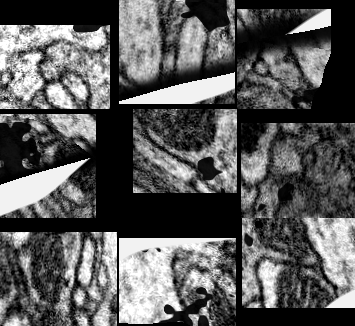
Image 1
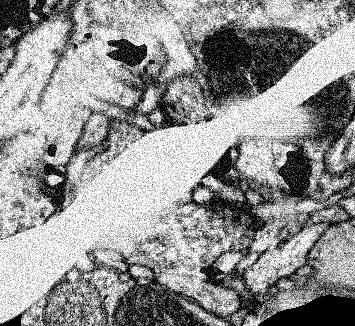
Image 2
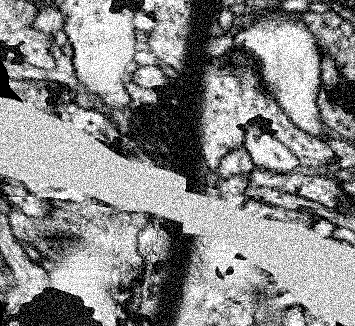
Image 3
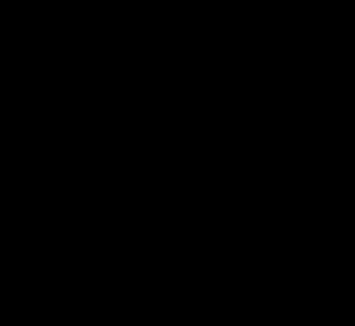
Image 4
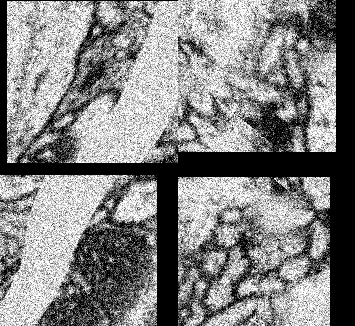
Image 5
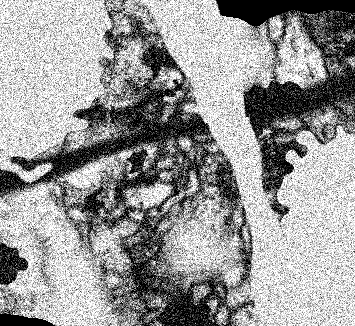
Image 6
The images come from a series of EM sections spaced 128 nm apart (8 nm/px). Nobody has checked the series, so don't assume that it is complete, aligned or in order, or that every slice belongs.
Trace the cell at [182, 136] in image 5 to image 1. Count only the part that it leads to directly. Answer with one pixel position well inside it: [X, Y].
[57, 95]

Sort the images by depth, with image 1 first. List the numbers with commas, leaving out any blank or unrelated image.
1, 5, 6, 3, 2

